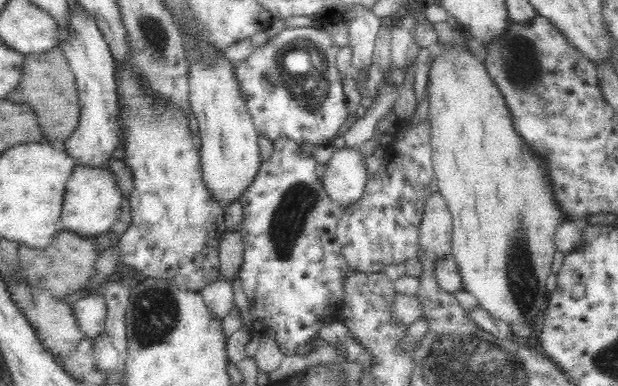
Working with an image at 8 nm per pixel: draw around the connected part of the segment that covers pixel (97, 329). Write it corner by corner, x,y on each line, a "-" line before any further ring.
102,294
86,295
78,299
71,307
79,329
88,338
93,341
102,335
106,326
106,317
108,317
108,307

